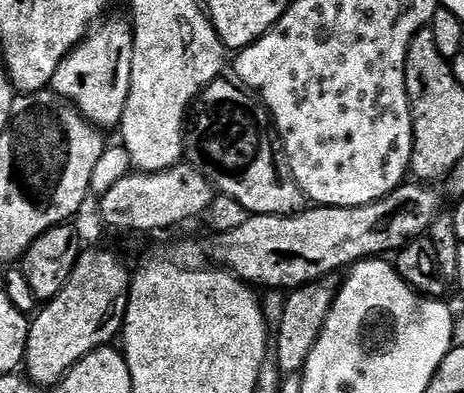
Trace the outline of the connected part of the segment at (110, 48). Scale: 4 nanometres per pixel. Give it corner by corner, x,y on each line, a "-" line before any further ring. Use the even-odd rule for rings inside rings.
107,18
97,21
80,45
64,57
62,64
58,64
58,72
54,72
50,87
55,97
75,106
84,119
104,132
115,131
120,125
130,96
130,72
134,68
131,21

